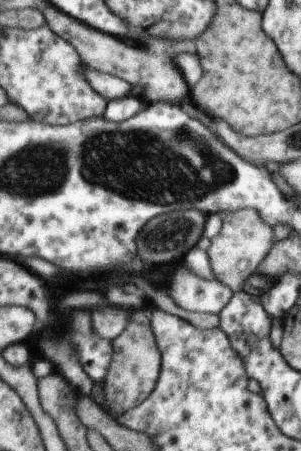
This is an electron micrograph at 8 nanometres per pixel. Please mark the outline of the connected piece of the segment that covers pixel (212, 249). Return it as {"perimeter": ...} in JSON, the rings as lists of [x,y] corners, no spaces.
{"perimeter":[[[252,208],[221,213],[220,218],[220,230],[210,238],[210,244],[205,253],[214,278],[228,289],[236,292],[240,291],[240,289],[236,289],[236,285],[242,283],[250,273],[256,271],[260,261],[264,260],[272,248],[272,233],[270,233],[268,224]]]}

